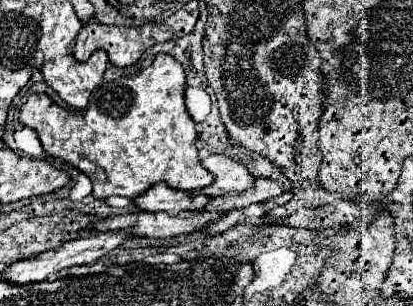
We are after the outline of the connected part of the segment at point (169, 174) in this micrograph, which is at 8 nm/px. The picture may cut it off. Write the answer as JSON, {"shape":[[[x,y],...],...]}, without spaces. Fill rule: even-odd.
{"shape":[[[157,54],[153,64],[139,70],[133,76],[123,76],[113,82],[103,82],[99,88],[93,90],[89,106],[81,114],[73,114],[59,104],[55,104],[47,94],[31,94],[27,102],[21,106],[19,122],[29,126],[37,132],[43,150],[49,156],[63,158],[87,174],[93,182],[93,196],[95,198],[109,198],[109,196],[127,196],[135,198],[141,192],[149,190],[155,182],[165,182],[169,188],[175,190],[199,190],[211,184],[213,176],[207,172],[197,156],[197,132],[195,122],[189,118],[183,100],[185,92],[185,72],[183,66],[169,54]]]}

